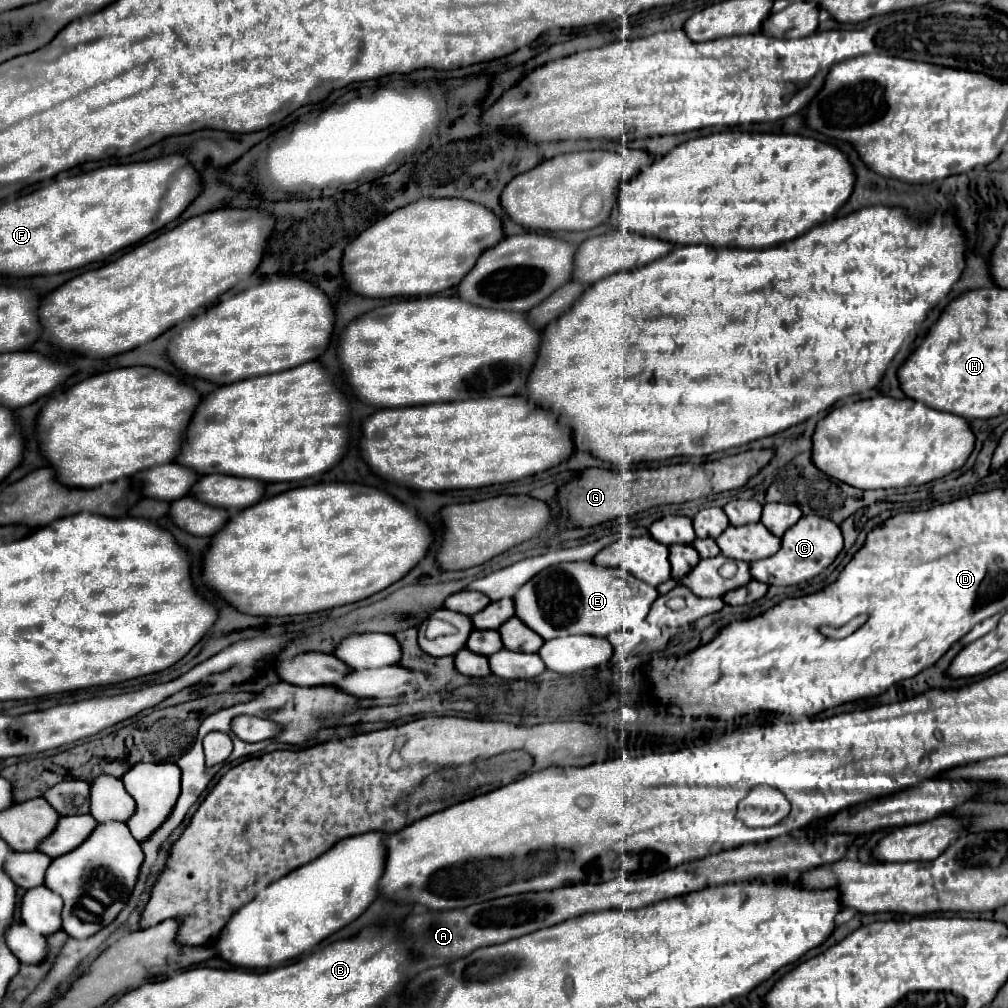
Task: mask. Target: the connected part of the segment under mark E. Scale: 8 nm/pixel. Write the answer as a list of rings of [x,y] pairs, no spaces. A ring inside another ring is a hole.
[[[593,561],[559,563],[537,573],[513,597],[515,617],[525,621],[529,629],[545,641],[565,635],[595,635],[607,637],[613,631],[639,623],[647,617],[651,603],[659,597],[657,589],[637,581],[625,569],[601,567]]]

